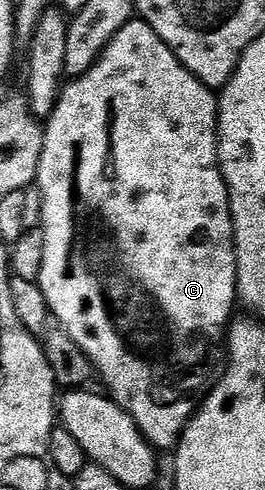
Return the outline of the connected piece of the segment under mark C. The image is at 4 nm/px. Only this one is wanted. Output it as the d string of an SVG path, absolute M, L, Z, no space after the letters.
M135 17L123 25L123 29L119 29L117 36L101 54L101 60L86 75L64 84L54 111L44 124L45 144L35 180L35 186L43 197L43 221L39 228L43 233L43 269L39 271L36 284L47 301L49 314L55 323L57 319L56 326L81 350L96 378L98 375L105 382L104 390L108 398L131 416L146 442L161 453L168 447L169 450L176 448L177 440L199 406L199 396L210 386L209 374L213 371L217 350L220 347L222 350L227 328L234 318L233 303L235 307L239 299L229 187L217 161L218 114L219 99L214 88L196 79L177 60L175 53L167 49L155 29L151 29L144 19Z

